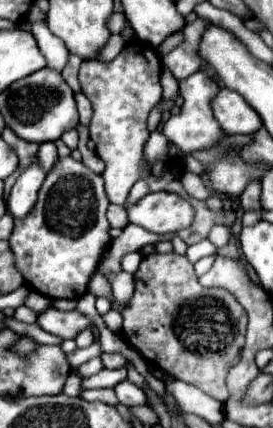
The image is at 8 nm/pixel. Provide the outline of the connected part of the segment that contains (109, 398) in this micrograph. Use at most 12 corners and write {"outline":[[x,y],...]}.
{"outline":[[114,389],[82,391],[86,401],[104,401],[118,405]]}

